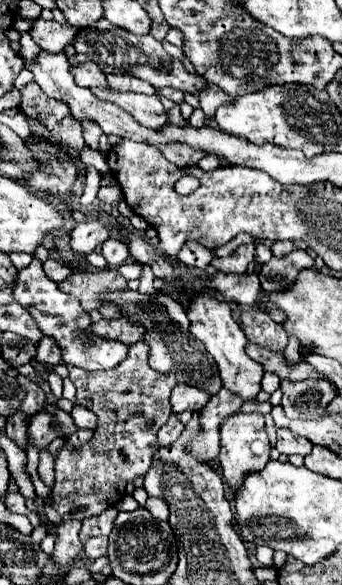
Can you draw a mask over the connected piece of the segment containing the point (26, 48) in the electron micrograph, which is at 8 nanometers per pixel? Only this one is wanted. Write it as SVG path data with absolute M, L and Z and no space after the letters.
M20 34L20 56L24 56L24 58L28 58L28 60L34 60L36 58L36 54L40 52L40 48L36 46L36 42L32 40L32 36L30 34Z

